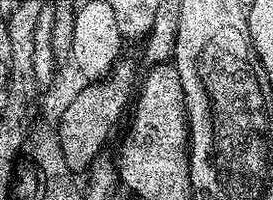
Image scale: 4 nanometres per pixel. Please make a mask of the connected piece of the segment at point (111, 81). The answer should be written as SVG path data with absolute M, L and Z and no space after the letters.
M118 58L110 72L100 81L93 81L84 84L64 107L60 117L57 132L59 142L65 154L65 161L74 173L81 173L88 170L94 161L100 156L99 152L112 127L122 115L126 105L132 100L139 70L134 63Z

